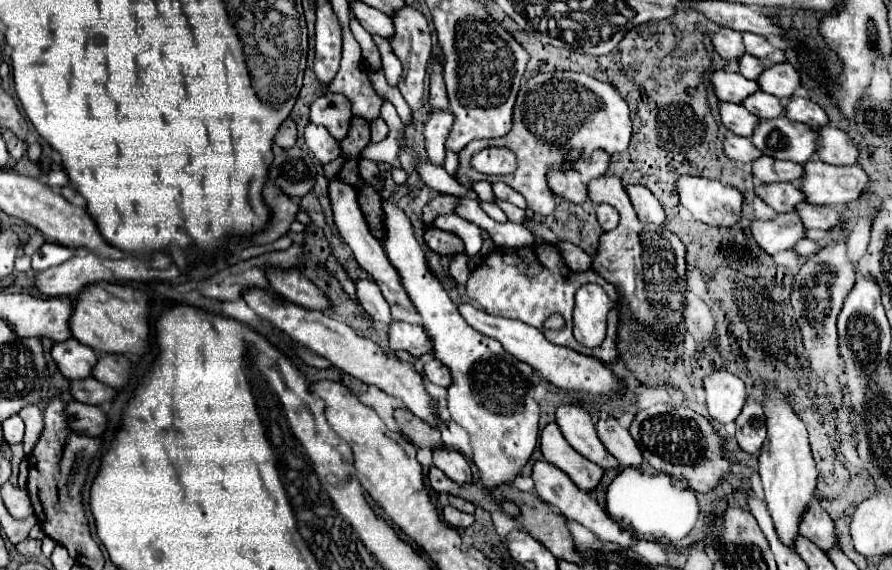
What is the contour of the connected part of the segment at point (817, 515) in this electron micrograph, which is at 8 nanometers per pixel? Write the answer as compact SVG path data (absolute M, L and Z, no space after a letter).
M814 499L808 503L800 517L800 535L808 537L810 541L816 541L816 545L824 551L828 551L836 543L834 521Z

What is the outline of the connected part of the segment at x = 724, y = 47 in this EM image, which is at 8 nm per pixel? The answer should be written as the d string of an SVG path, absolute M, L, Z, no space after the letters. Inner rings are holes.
M720 27L716 33L710 37L716 53L728 61L736 61L736 57L744 55L744 43L742 43L742 33L732 31L728 27Z

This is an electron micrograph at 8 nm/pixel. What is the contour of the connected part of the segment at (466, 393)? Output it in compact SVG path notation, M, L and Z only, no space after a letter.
M382 199L382 247L400 275L400 283L420 315L420 323L432 341L432 357L442 361L452 375L448 387L448 411L452 421L470 433L474 465L480 469L484 485L510 483L532 455L538 441L538 401L534 399L534 375L528 363L518 361L504 347L472 329L450 301L438 277L430 271L426 253L416 241L414 229L394 203Z

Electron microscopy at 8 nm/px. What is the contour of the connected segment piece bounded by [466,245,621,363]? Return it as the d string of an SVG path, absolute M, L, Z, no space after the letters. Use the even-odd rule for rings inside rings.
M532 245L532 247L524 247L524 249L500 249L496 247L472 273L470 279L466 283L466 293L472 301L476 301L486 313L490 315L500 315L506 319L518 319L526 325L532 325L536 329L540 329L544 333L544 337L554 343L554 345L562 345L568 349L574 349L578 353L584 355L592 355L598 357L602 361L616 361L618 359L618 349L616 349L616 339L618 339L618 331L620 327L619 310L612 309L607 315L607 333L602 345L590 349L584 347L580 343L576 343L574 335L572 335L572 309L574 309L574 293L586 285L586 283L598 283L600 287L604 287L608 297L611 300L617 300L616 289L610 283L606 283L600 275L592 273L592 269L584 271L584 273L572 273L556 247L552 245ZM550 313L560 313L566 319L566 327L562 331L546 331L544 329L544 319Z

